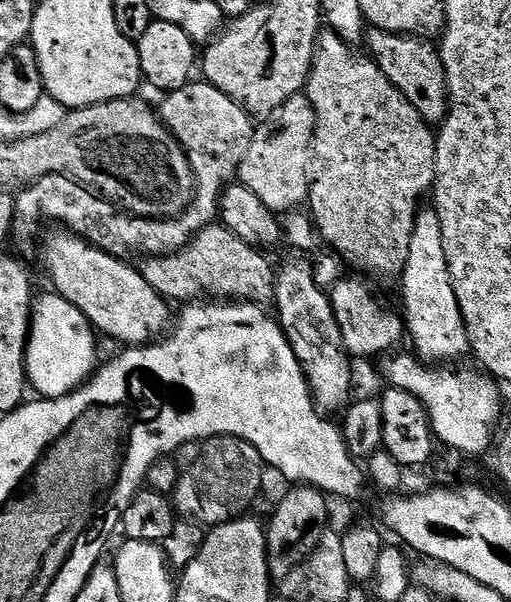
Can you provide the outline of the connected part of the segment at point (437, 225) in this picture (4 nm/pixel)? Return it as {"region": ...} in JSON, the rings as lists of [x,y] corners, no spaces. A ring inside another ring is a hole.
{"region":[[[423,205],[419,208],[419,216],[415,219],[413,225],[413,237],[409,240],[409,257],[405,257],[405,269],[401,276],[401,282],[403,282],[403,307],[402,310],[405,312],[405,331],[409,336],[409,343],[413,348],[414,354],[418,356],[420,360],[426,361],[431,365],[443,365],[448,361],[447,359],[459,359],[464,354],[465,356],[470,352],[471,342],[467,336],[467,330],[465,329],[465,321],[461,317],[461,305],[457,305],[457,293],[453,293],[453,281],[451,280],[451,274],[449,273],[449,261],[445,257],[445,241],[441,237],[441,217],[437,217],[434,206]]]}

